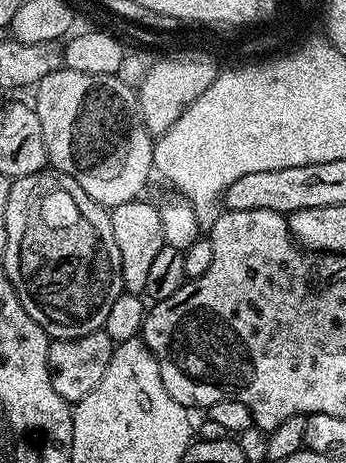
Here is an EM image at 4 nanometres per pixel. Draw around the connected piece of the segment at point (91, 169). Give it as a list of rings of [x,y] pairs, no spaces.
[[[67,68],[51,71],[35,87],[37,101],[35,108],[39,115],[39,124],[43,126],[43,143],[47,143],[49,165],[59,173],[71,175],[91,199],[100,205],[112,207],[119,203],[136,201],[142,196],[145,184],[149,181],[149,172],[154,172],[154,138],[143,123],[141,110],[137,107],[137,94],[134,86],[122,81],[117,75],[91,75],[83,71],[71,71]]]

